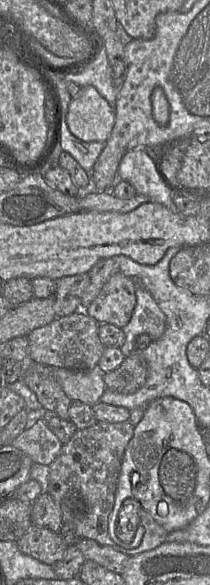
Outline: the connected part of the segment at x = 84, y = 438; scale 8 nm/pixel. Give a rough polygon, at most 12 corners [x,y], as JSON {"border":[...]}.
{"border":[[130,421],[77,430],[49,465],[47,492],[81,539],[130,557],[169,534],[140,507],[138,547],[108,522]]}

